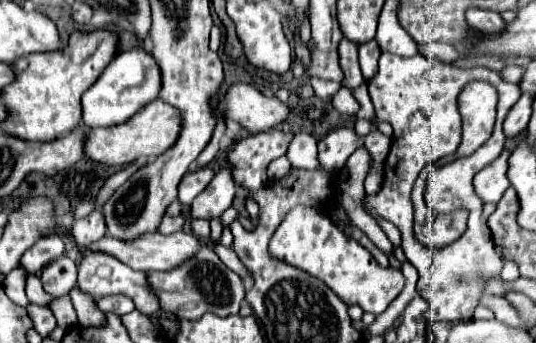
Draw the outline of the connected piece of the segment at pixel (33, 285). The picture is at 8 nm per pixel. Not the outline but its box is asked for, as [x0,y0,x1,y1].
[25,274,51,306]

